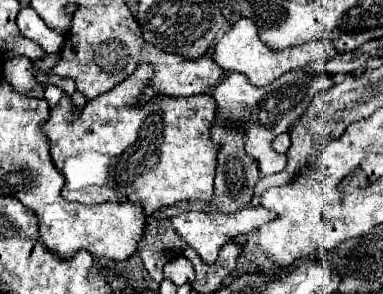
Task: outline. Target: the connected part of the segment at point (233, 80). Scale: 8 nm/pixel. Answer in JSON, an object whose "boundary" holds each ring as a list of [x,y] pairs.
{"boundary":[[[300,70],[282,74],[274,84],[268,84],[264,88],[256,88],[248,84],[248,80],[242,74],[228,74],[224,76],[210,96],[216,100],[216,116],[214,124],[224,126],[236,126],[244,134],[244,148],[246,152],[258,162],[262,174],[276,174],[286,168],[286,156],[276,154],[270,146],[272,138],[276,138],[282,132],[288,132],[296,120],[306,112],[312,98],[316,98],[320,92],[326,92],[334,86],[334,80],[330,76],[310,76]]]}

